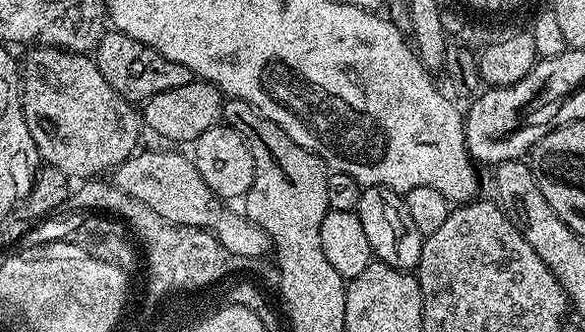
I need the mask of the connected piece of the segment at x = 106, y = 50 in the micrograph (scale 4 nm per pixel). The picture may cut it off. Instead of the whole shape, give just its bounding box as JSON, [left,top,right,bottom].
[93,30,193,102]

